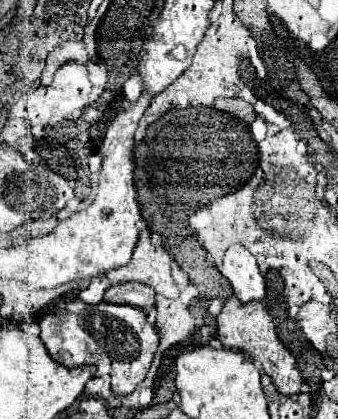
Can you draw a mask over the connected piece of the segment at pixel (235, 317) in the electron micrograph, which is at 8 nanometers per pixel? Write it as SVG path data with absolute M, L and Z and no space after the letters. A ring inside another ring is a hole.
M237 296L227 298L223 310L217 316L217 340L221 340L221 344L225 348L241 350L241 352L249 354L253 360L259 360L263 366L263 372L273 378L273 384L277 386L277 390L281 394L291 396L291 394L299 392L299 388L303 384L303 376L297 368L297 360L275 334L273 318L267 312L267 308L263 306L263 302L253 300L253 302L243 304Z

